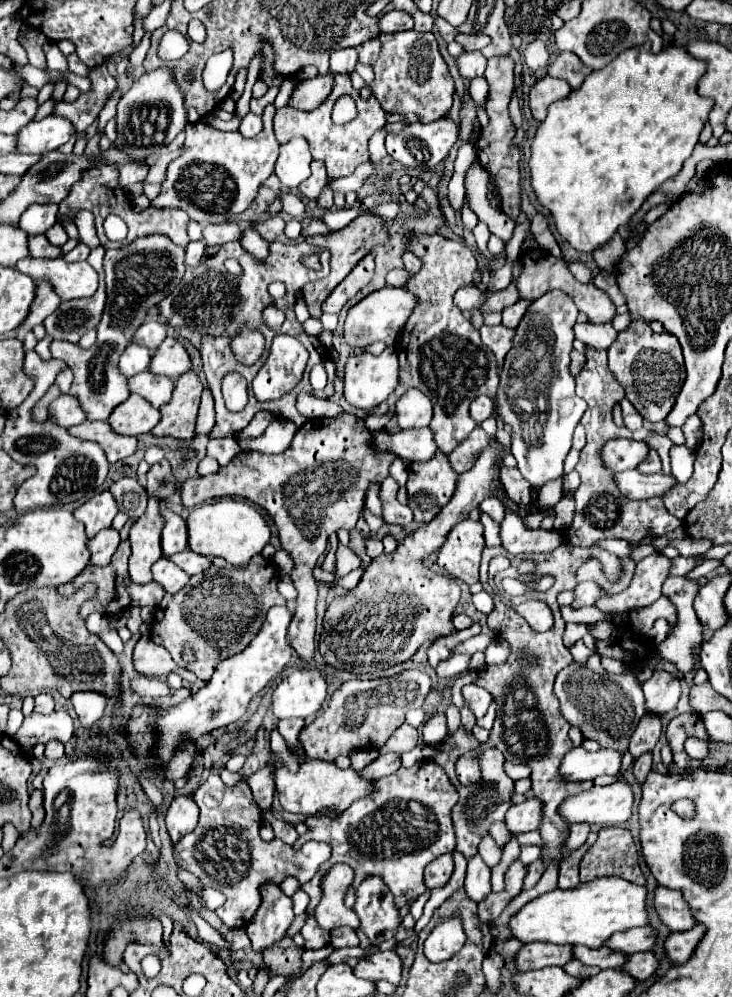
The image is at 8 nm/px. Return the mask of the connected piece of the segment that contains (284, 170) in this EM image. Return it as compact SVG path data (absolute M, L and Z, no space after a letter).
M293 137L289 143L281 145L279 149L275 175L285 187L295 189L301 181L305 181L311 175L309 163L311 163L311 153L307 141L303 137Z

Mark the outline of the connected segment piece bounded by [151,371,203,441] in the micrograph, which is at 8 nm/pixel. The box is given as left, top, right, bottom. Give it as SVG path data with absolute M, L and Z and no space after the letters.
M193 371L183 373L173 389L171 401L161 407L161 421L151 431L153 437L175 437L189 441L195 435L195 419L199 411L203 385Z

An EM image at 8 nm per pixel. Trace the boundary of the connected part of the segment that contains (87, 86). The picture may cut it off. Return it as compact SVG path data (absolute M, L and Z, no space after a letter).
M67 73L67 81L69 81L69 85L79 87L81 93L89 93L91 91L91 79L89 77L75 77L73 73Z

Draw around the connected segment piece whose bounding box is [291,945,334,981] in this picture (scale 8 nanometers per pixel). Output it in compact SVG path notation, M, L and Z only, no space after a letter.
M329 945L319 950L305 950L302 955L302 970L299 974L293 976L291 981L295 981L300 978L314 963L324 960L330 956L334 951L334 948Z

